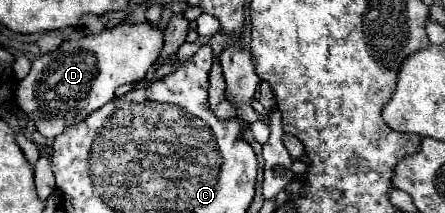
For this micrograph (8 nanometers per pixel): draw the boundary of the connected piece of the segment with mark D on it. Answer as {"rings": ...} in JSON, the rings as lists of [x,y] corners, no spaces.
{"rings":[[[147,22],[119,24],[95,36],[67,40],[55,52],[33,60],[31,72],[19,82],[17,104],[35,122],[39,134],[55,140],[67,126],[105,106],[119,86],[141,82],[155,64],[161,46],[163,30]]]}

